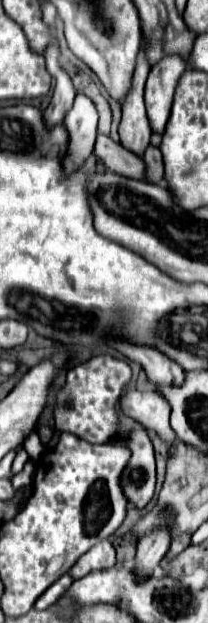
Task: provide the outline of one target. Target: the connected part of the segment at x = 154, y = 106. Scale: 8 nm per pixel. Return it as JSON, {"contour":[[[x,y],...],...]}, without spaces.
{"contour":[[[177,54],[165,56],[149,72],[145,84],[145,106],[151,130],[157,134],[163,134],[165,130],[165,124],[171,114],[173,94],[183,72],[185,72],[185,62]]]}

